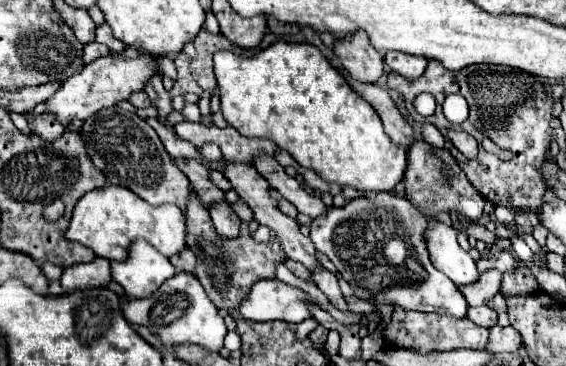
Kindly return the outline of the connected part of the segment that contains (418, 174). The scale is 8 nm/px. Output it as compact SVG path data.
M414 140L408 148L408 168L406 168L404 180L406 180L406 198L424 216L434 218L440 212L462 214L462 198L472 198L476 202L474 220L478 220L482 216L482 208L484 208L486 200L470 184L470 180L462 172L460 164L450 154L450 150L440 150L424 140Z

